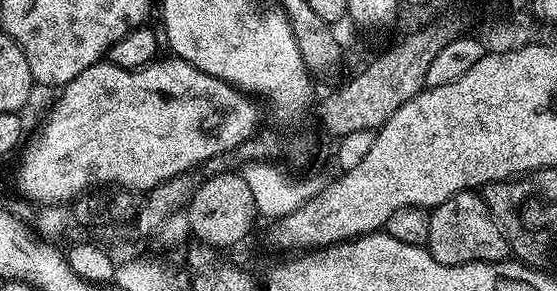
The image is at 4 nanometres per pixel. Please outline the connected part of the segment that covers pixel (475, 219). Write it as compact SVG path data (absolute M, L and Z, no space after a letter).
M476 191L460 192L429 212L429 243L427 251L435 262L447 266L495 262L510 255L509 243L499 234L499 226L491 218L484 199Z

